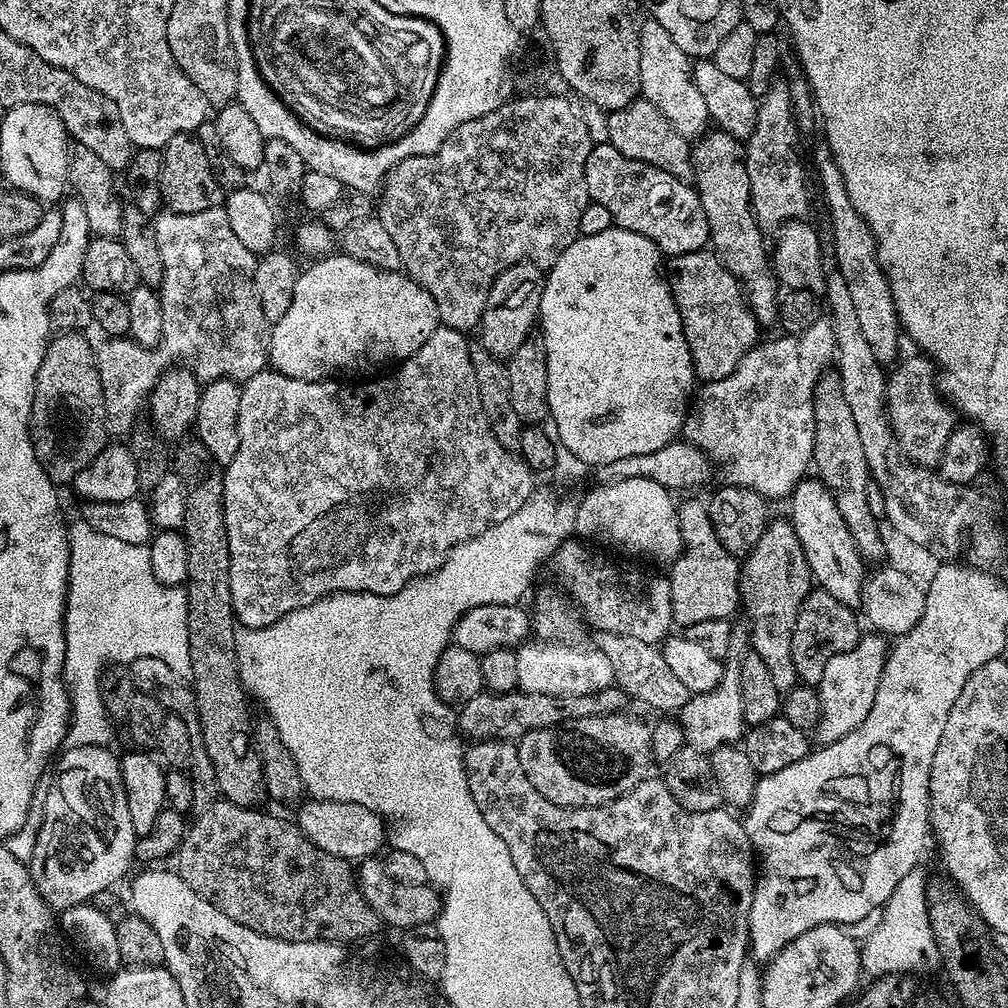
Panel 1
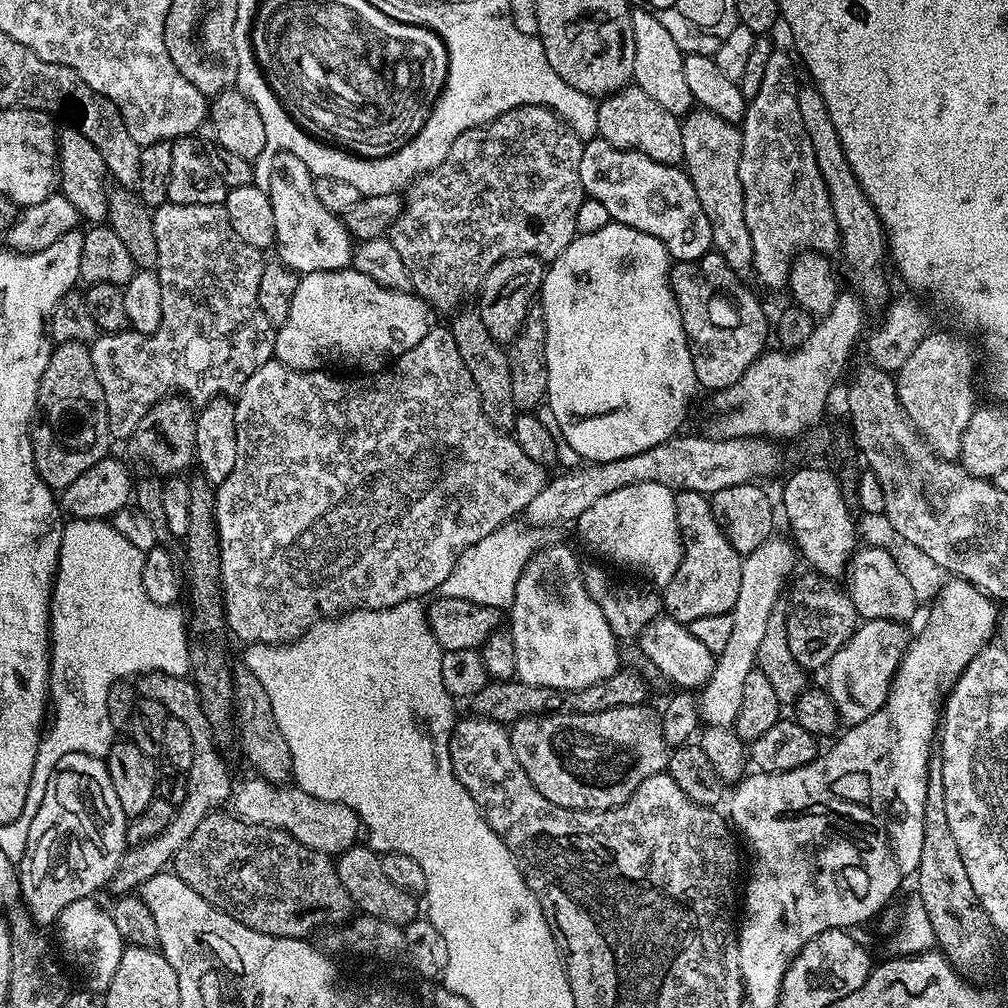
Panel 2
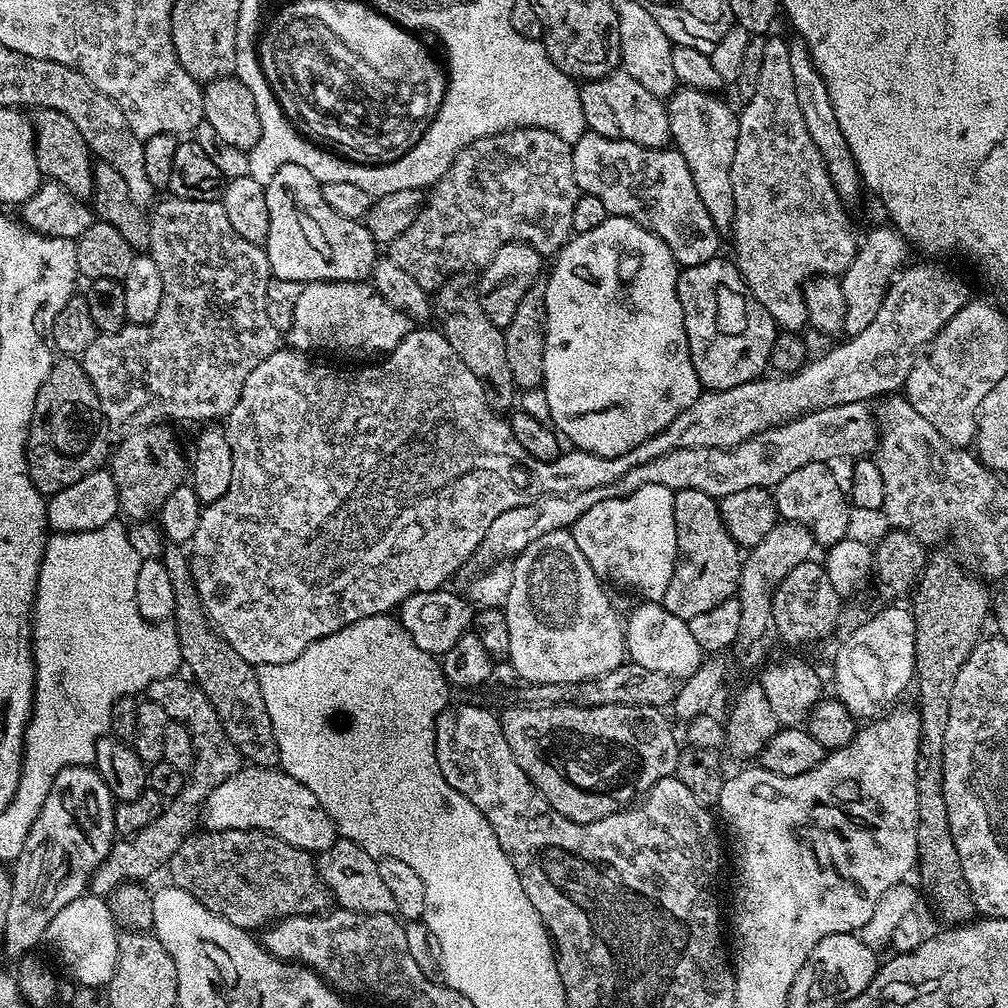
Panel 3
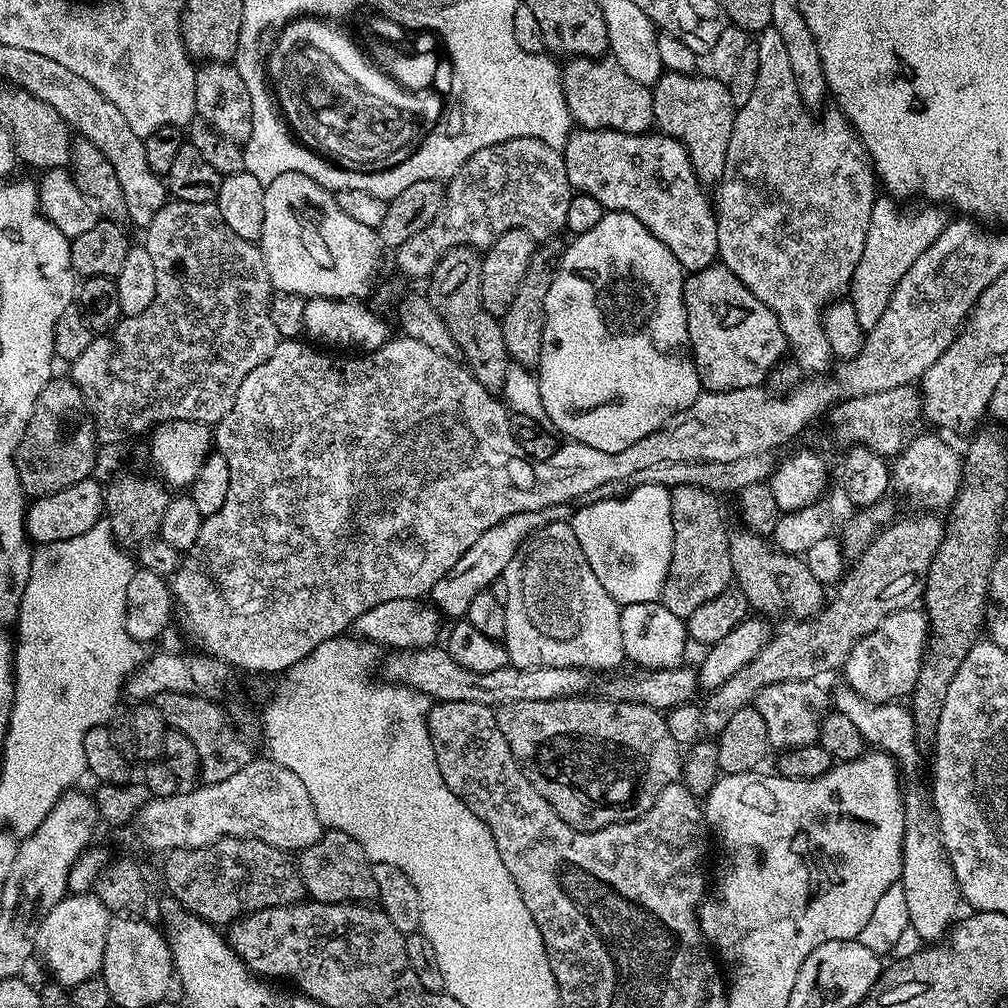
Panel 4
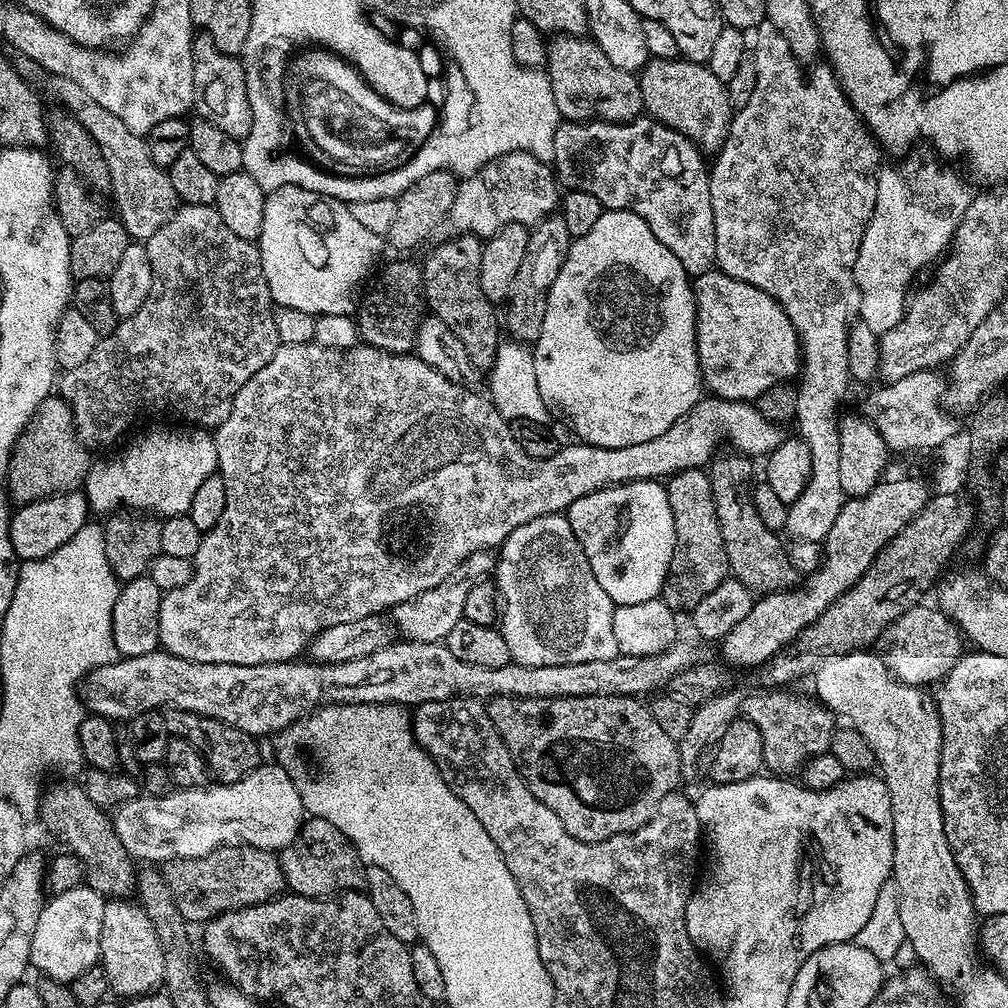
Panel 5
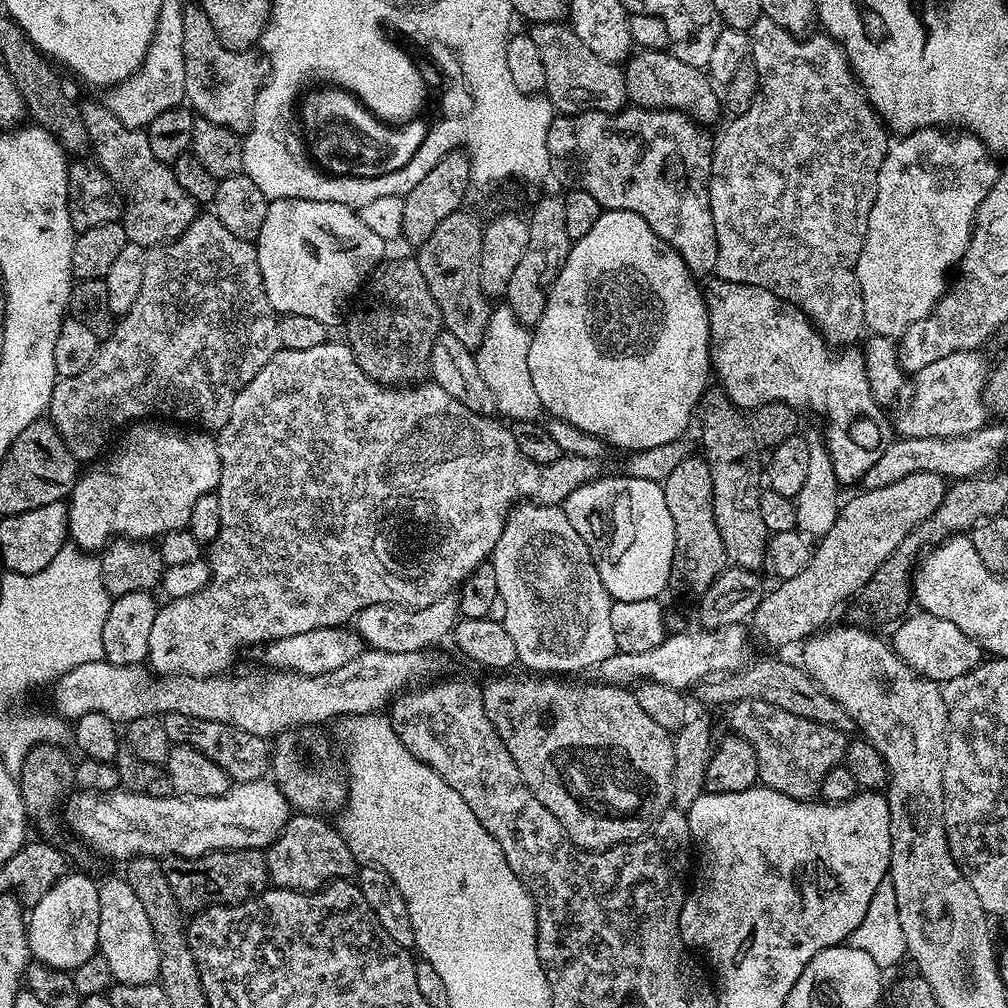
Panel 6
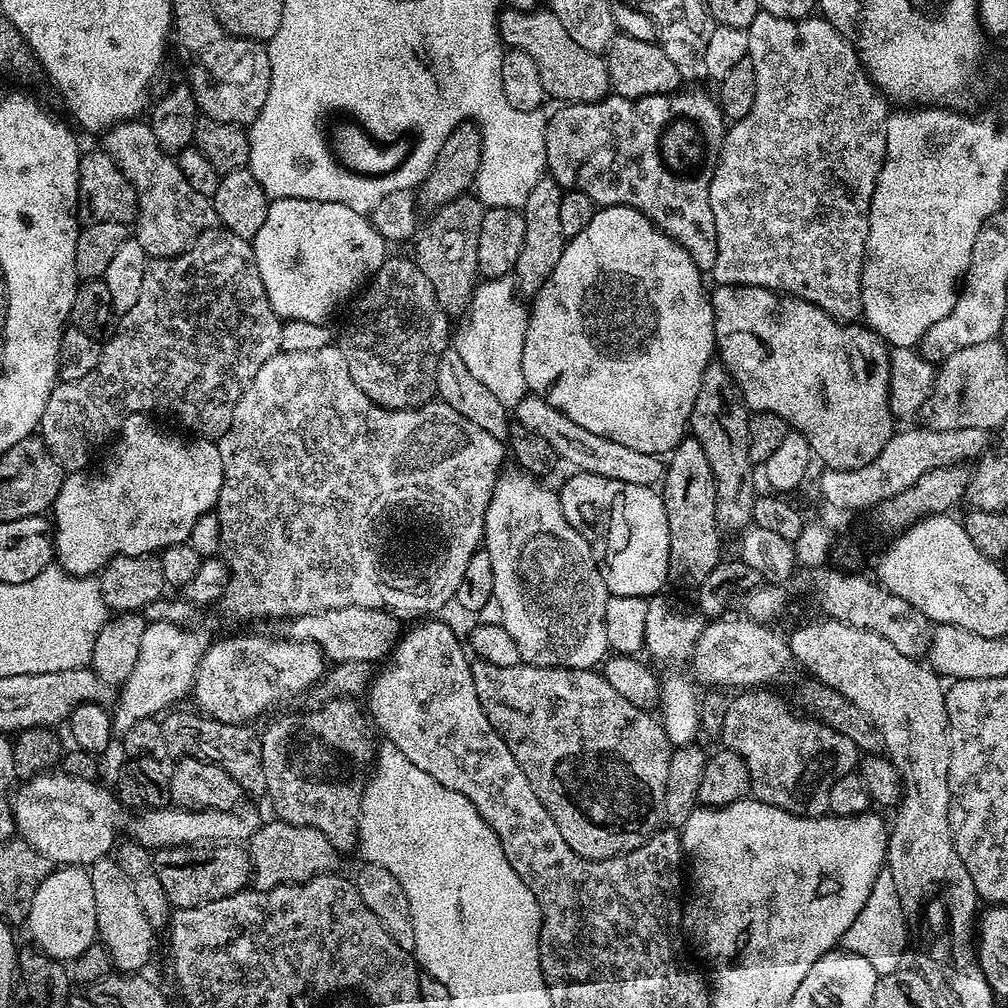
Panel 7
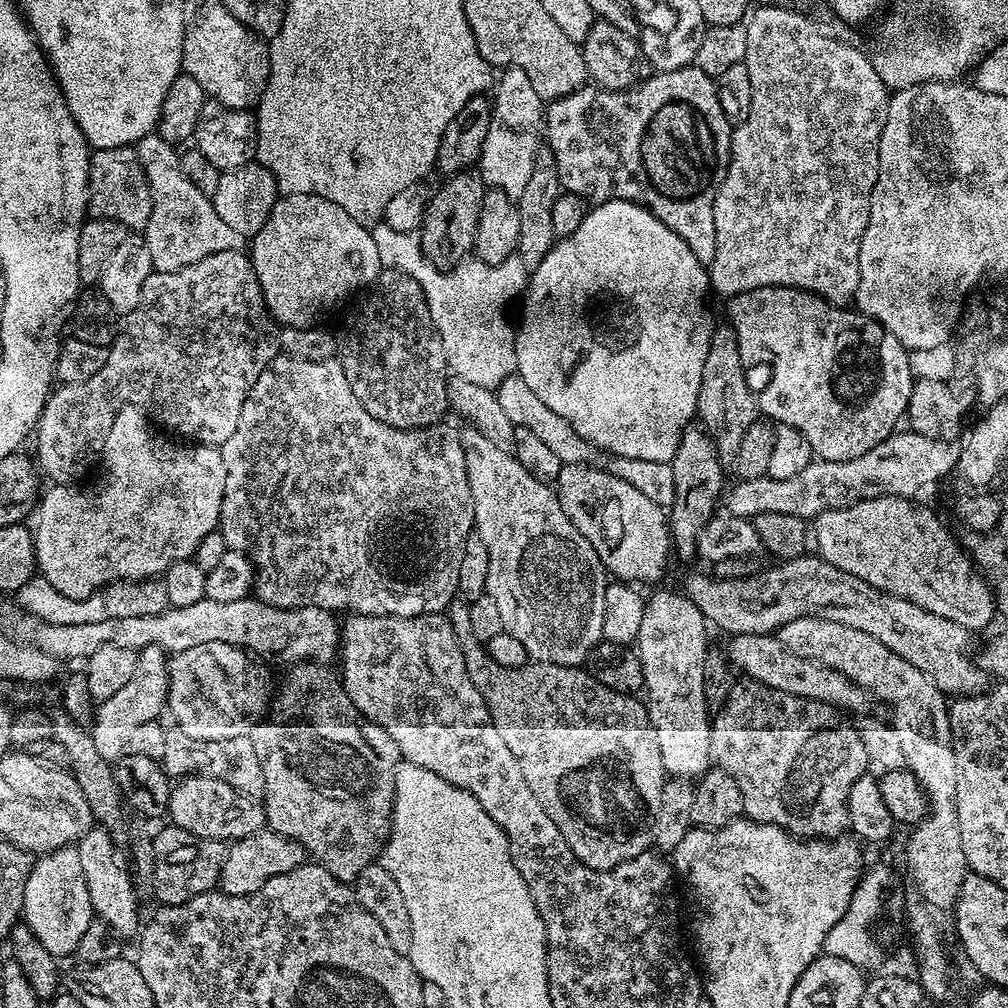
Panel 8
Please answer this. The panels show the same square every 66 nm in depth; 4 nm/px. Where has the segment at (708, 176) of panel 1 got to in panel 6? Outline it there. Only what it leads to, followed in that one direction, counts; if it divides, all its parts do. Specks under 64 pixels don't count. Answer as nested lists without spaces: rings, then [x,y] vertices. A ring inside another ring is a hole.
[[[647,50],[633,51],[622,68],[626,78],[626,92],[629,101],[638,108],[670,108],[673,112],[685,112],[691,116],[697,124],[709,126],[722,116],[722,96],[714,87],[711,79],[701,69],[694,66],[686,66],[682,58],[673,56],[671,51],[649,52]]]

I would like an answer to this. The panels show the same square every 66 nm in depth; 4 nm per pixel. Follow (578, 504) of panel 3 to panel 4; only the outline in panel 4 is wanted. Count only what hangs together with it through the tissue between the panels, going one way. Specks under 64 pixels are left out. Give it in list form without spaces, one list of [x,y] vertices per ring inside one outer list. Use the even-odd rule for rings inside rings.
[[[912,384],[898,386],[894,390],[882,390],[878,394],[862,394],[839,401],[831,409],[832,432],[843,446],[870,448],[879,456],[894,458],[899,455],[913,435],[916,423],[922,420],[920,393]],[[759,452],[748,458],[738,458],[734,462],[706,462],[705,460],[699,460],[698,462],[670,462],[662,466],[650,466],[650,470],[637,470],[636,473],[630,474],[630,478],[625,480],[606,482],[606,486],[598,486],[598,490],[594,490],[589,494],[586,500],[589,504],[599,500],[611,500],[617,496],[624,496],[627,492],[631,492],[633,488],[643,484],[661,484],[662,487],[669,490],[689,484],[690,486],[705,488],[707,492],[739,494],[746,486],[763,484],[771,477],[774,467],[774,460],[771,460],[771,458],[772,456],[767,452]],[[555,504],[542,510],[514,514],[510,518],[490,526],[490,530],[486,530],[486,534],[482,534],[482,538],[478,538],[478,542],[474,542],[474,546],[470,546],[470,550],[466,550],[466,554],[462,554],[462,558],[458,558],[458,562],[454,562],[454,566],[450,566],[448,573],[442,578],[438,578],[438,582],[430,593],[431,603],[445,617],[467,617],[468,607],[471,599],[474,598],[474,594],[491,589],[493,587],[492,583],[495,580],[497,583],[503,577],[510,558],[514,558],[514,554],[524,545],[524,541],[528,537],[548,524],[559,524],[567,521],[569,516],[570,508],[568,504]]]

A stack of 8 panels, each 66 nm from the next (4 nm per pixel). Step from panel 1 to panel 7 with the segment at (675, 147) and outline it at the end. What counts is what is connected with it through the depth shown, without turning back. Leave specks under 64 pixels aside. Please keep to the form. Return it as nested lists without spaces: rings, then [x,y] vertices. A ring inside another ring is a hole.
[[[505,7],[498,16],[498,35],[501,41],[505,45],[521,48],[526,54],[530,54],[530,58],[534,58],[538,66],[538,78],[542,78],[545,97],[552,99],[553,96],[554,99],[560,100],[556,102],[564,104],[589,104],[595,100],[603,100],[610,92],[607,63],[597,53],[582,50],[582,46],[578,46],[578,42],[574,42],[574,38],[566,34],[566,26],[558,22],[558,18],[551,10],[540,11],[520,12],[517,8]]]

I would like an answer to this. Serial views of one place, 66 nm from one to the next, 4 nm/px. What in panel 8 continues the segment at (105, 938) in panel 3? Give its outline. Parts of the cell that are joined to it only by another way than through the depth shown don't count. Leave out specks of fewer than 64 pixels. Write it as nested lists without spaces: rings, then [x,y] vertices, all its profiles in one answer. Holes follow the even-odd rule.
[[[75,847],[59,848],[53,852],[45,852],[33,863],[30,878],[26,878],[24,891],[23,923],[30,926],[30,930],[58,958],[71,957],[76,951],[78,942],[92,924],[94,913],[90,906],[90,894],[86,894],[86,878],[82,878],[82,862],[78,858]]]

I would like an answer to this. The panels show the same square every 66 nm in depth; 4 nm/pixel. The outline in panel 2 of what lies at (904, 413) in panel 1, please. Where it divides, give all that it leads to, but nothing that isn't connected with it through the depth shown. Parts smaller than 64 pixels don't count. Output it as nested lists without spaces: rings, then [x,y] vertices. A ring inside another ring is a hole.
[[[936,330],[929,331],[928,335],[922,338],[922,342],[918,342],[914,354],[910,354],[910,358],[906,358],[906,362],[902,362],[902,366],[894,374],[896,393],[902,410],[906,410],[912,425],[931,444],[933,452],[945,460],[956,460],[959,457],[962,436],[970,423],[972,412],[978,407],[976,388],[972,385],[975,376],[976,356],[972,353],[971,346],[960,336],[951,336],[948,332]]]

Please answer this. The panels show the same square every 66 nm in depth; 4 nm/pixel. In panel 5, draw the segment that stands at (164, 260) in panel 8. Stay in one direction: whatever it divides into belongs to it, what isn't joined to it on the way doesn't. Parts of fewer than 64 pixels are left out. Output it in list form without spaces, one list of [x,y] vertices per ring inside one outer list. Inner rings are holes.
[[[53,74],[45,75],[44,78],[45,86],[60,99],[57,101],[75,114],[78,122],[82,122],[82,126],[90,130],[90,138],[94,138],[94,142],[98,142],[102,149],[102,158],[106,158],[106,166],[110,166],[110,195],[116,199],[115,215],[121,226],[128,231],[133,241],[146,242],[158,230],[162,230],[162,226],[166,226],[178,207],[174,186],[170,186],[167,171],[155,165],[150,158],[147,139],[126,130],[126,122],[114,118],[114,114],[110,114],[106,106],[94,102],[94,98],[90,98],[90,94],[86,94],[86,90],[78,86],[78,82],[70,82],[70,78]]]

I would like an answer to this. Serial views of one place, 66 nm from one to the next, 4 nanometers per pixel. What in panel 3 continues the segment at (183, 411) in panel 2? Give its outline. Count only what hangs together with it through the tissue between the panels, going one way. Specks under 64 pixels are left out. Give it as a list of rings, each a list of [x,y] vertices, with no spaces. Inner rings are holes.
[[[148,422],[138,426],[132,433],[115,445],[116,449],[110,452],[110,471],[120,499],[120,512],[129,516],[129,521],[144,522],[156,513],[159,513],[162,502],[170,498],[170,494],[179,484],[186,480],[186,456],[180,453],[176,445],[176,436],[164,422]]]

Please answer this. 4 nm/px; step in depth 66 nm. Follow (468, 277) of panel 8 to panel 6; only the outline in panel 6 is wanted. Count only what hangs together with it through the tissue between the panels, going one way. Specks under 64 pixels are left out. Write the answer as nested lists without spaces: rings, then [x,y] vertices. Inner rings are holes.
[[[500,304],[489,313],[487,330],[475,351],[479,374],[486,386],[493,391],[495,406],[499,415],[511,421],[533,420],[541,415],[540,399],[535,393],[533,378],[530,375],[529,350],[532,341],[529,329],[518,322],[515,314],[506,304]]]

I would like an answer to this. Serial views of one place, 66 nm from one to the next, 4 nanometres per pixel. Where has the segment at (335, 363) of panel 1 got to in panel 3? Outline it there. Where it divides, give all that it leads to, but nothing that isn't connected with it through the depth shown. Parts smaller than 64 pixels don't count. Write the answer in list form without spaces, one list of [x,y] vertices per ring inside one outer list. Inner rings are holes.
[[[323,280],[301,287],[298,302],[294,306],[294,322],[286,333],[286,340],[293,349],[305,354],[311,353],[311,348],[329,348],[332,352],[365,352],[366,355],[372,356],[375,352],[393,352],[398,342],[402,342],[402,338],[406,338],[406,334],[411,332],[413,327],[408,313],[390,306],[390,302],[379,296],[371,283],[359,280]]]

